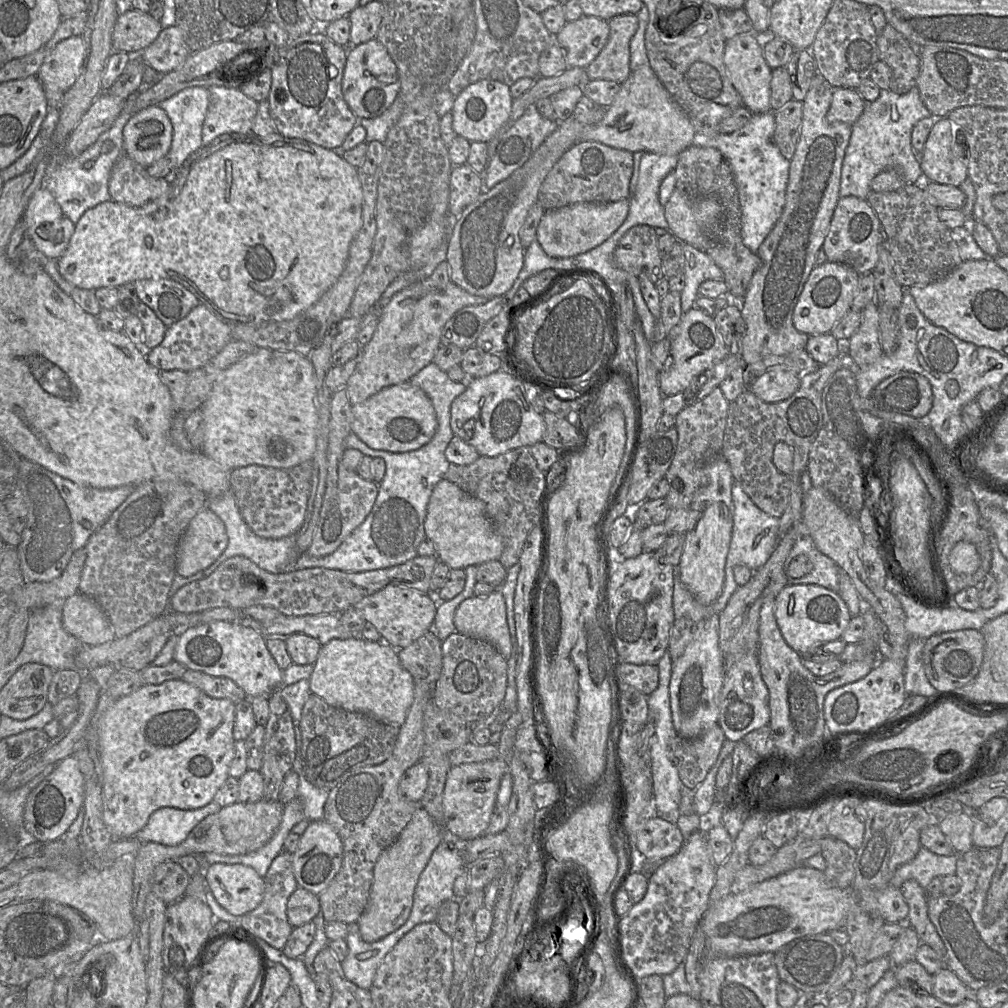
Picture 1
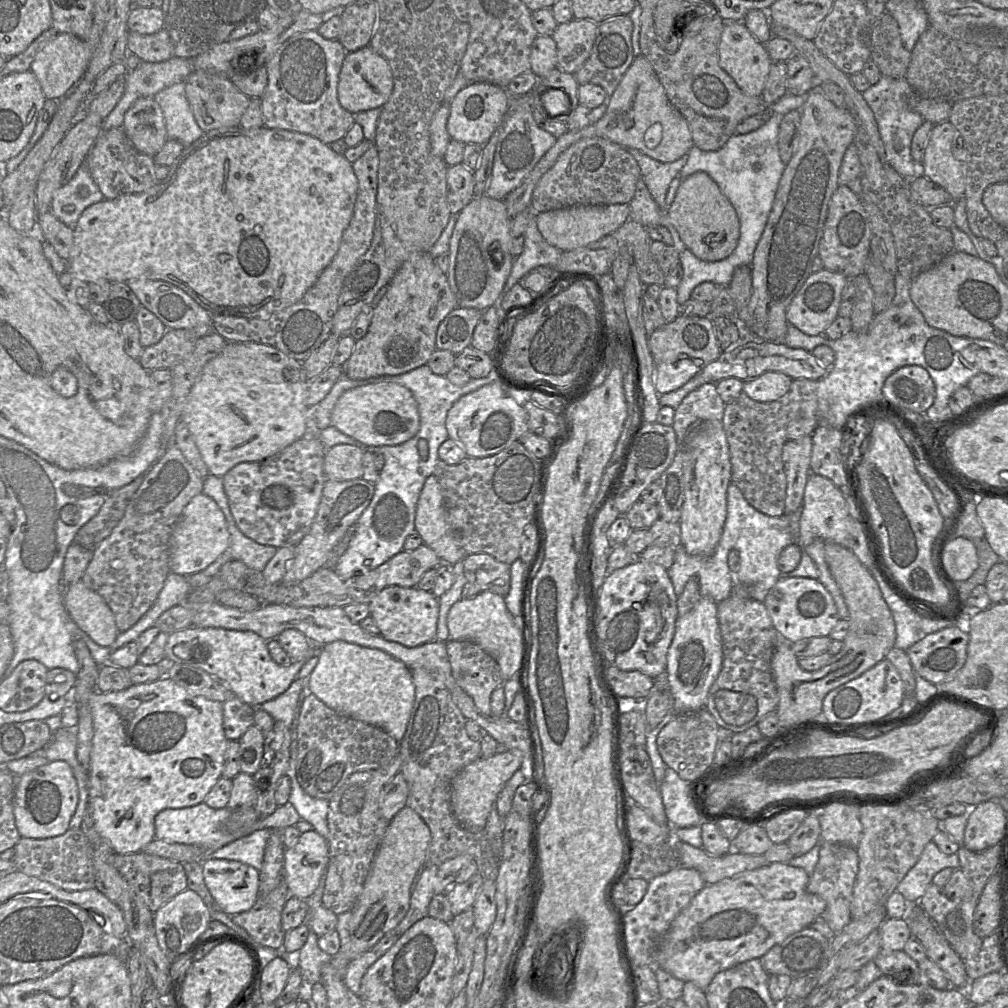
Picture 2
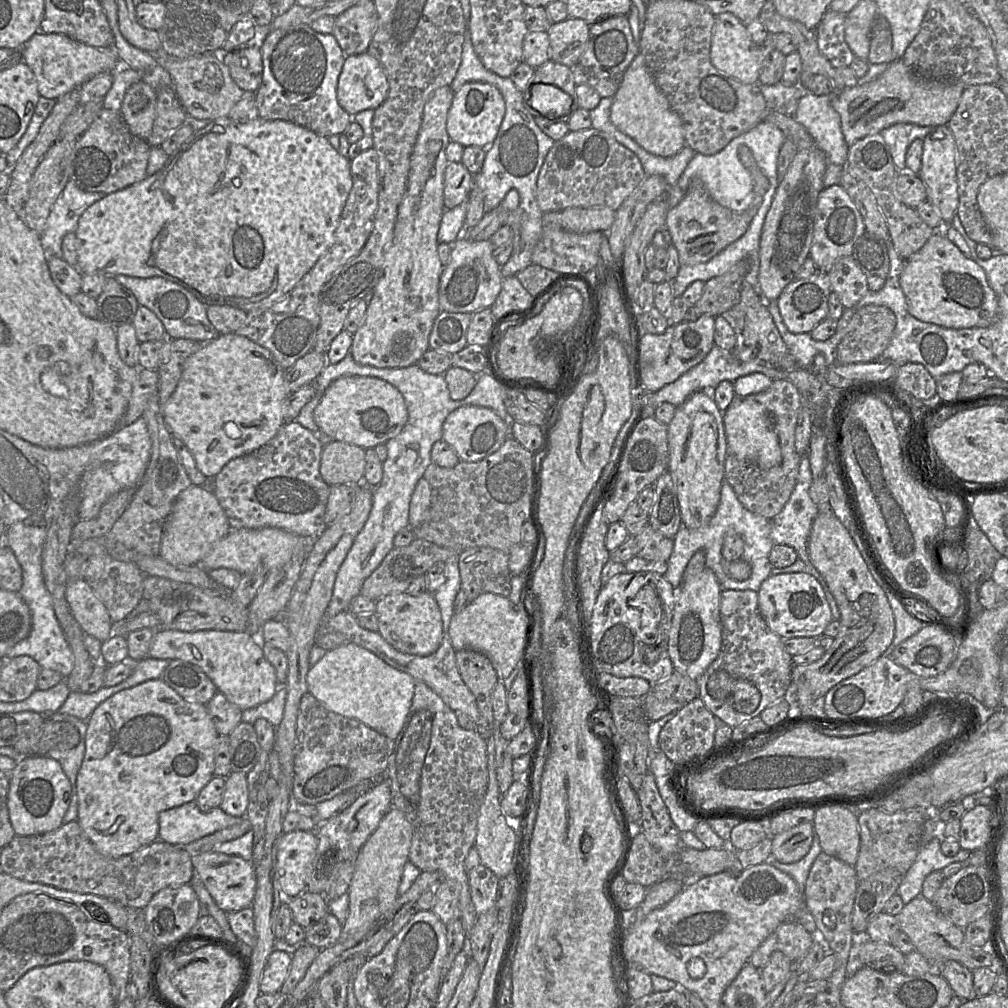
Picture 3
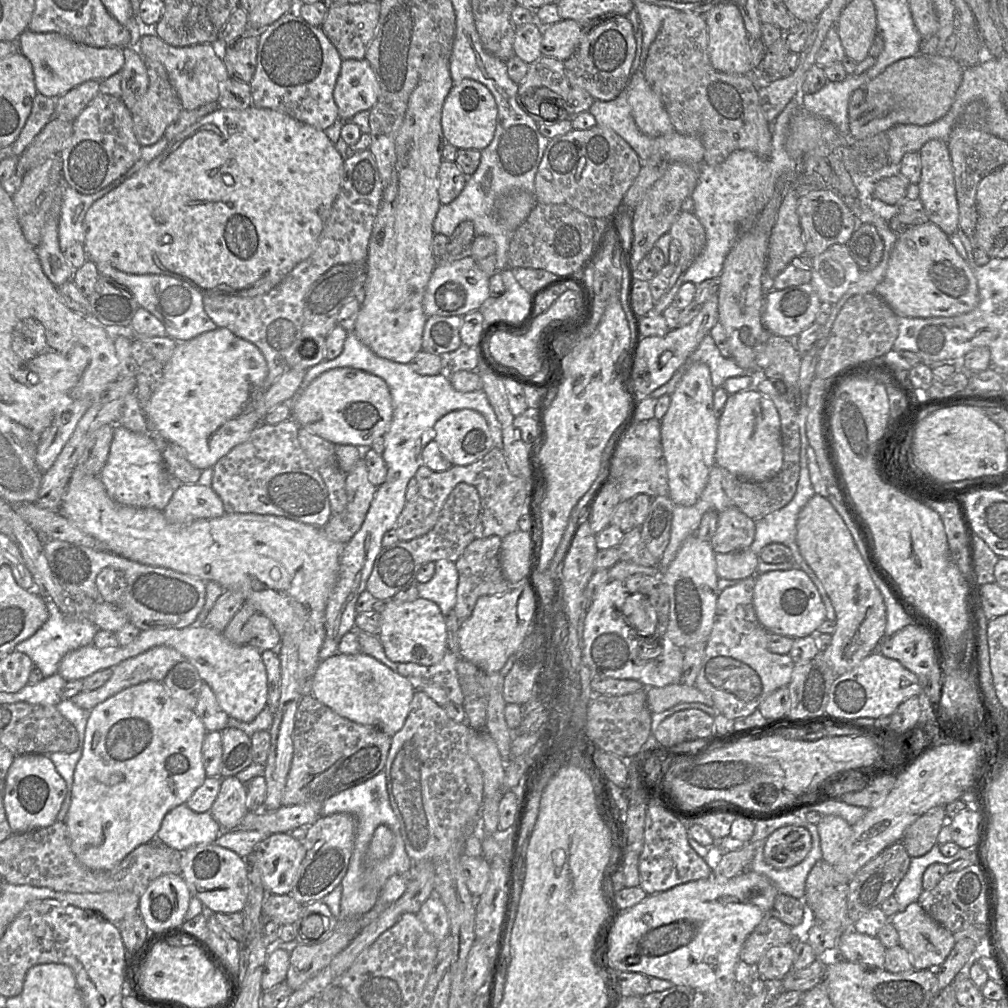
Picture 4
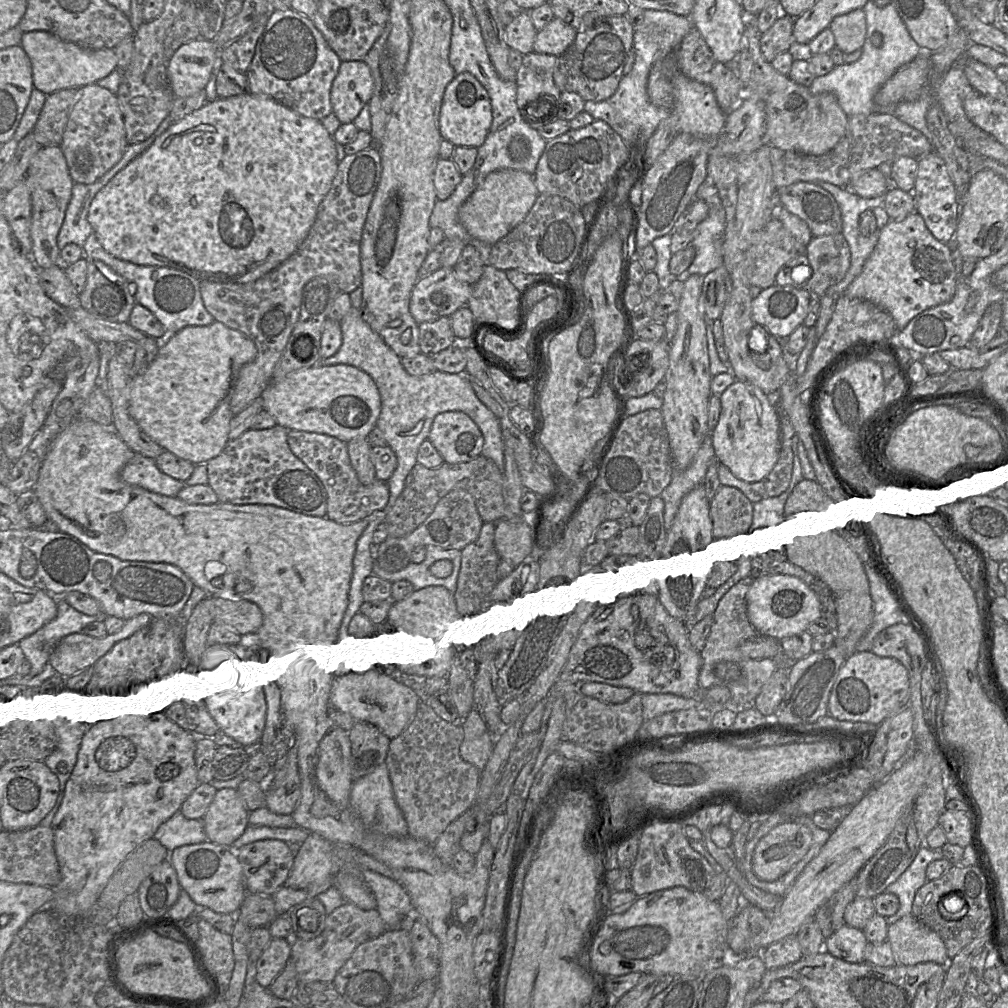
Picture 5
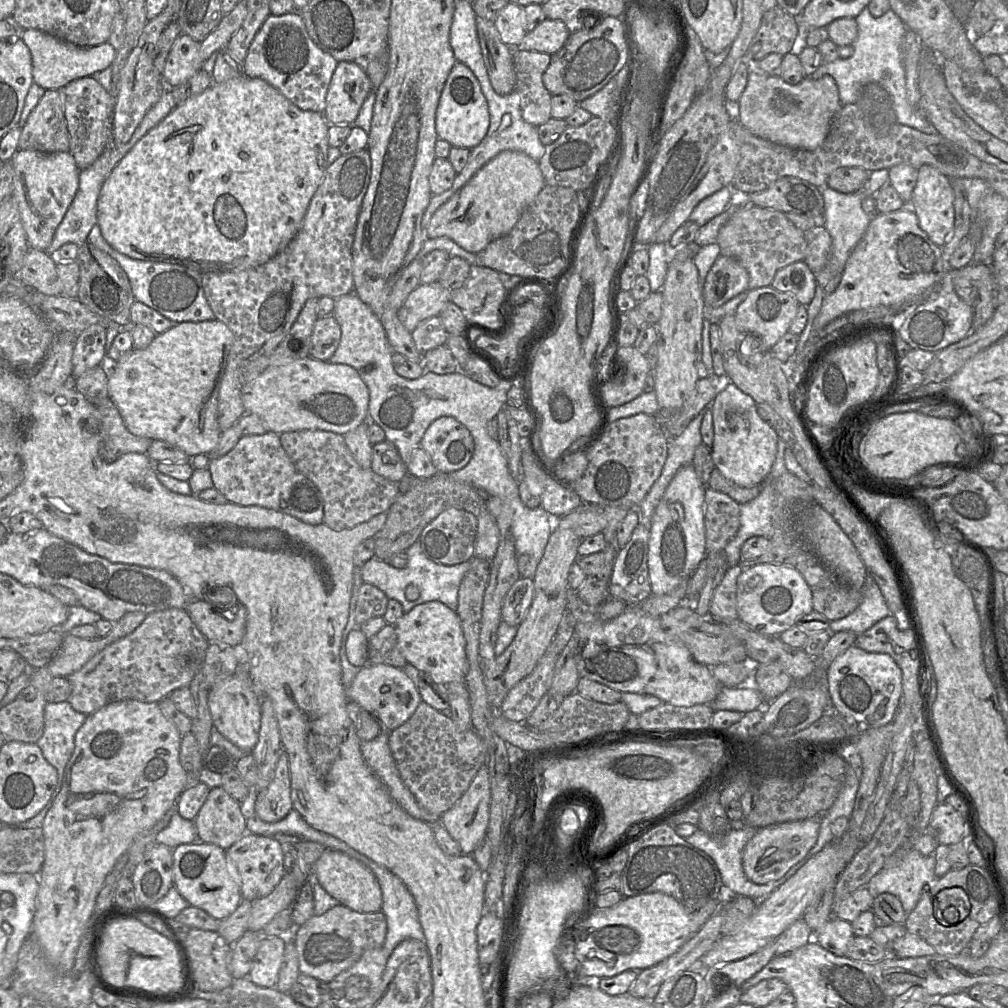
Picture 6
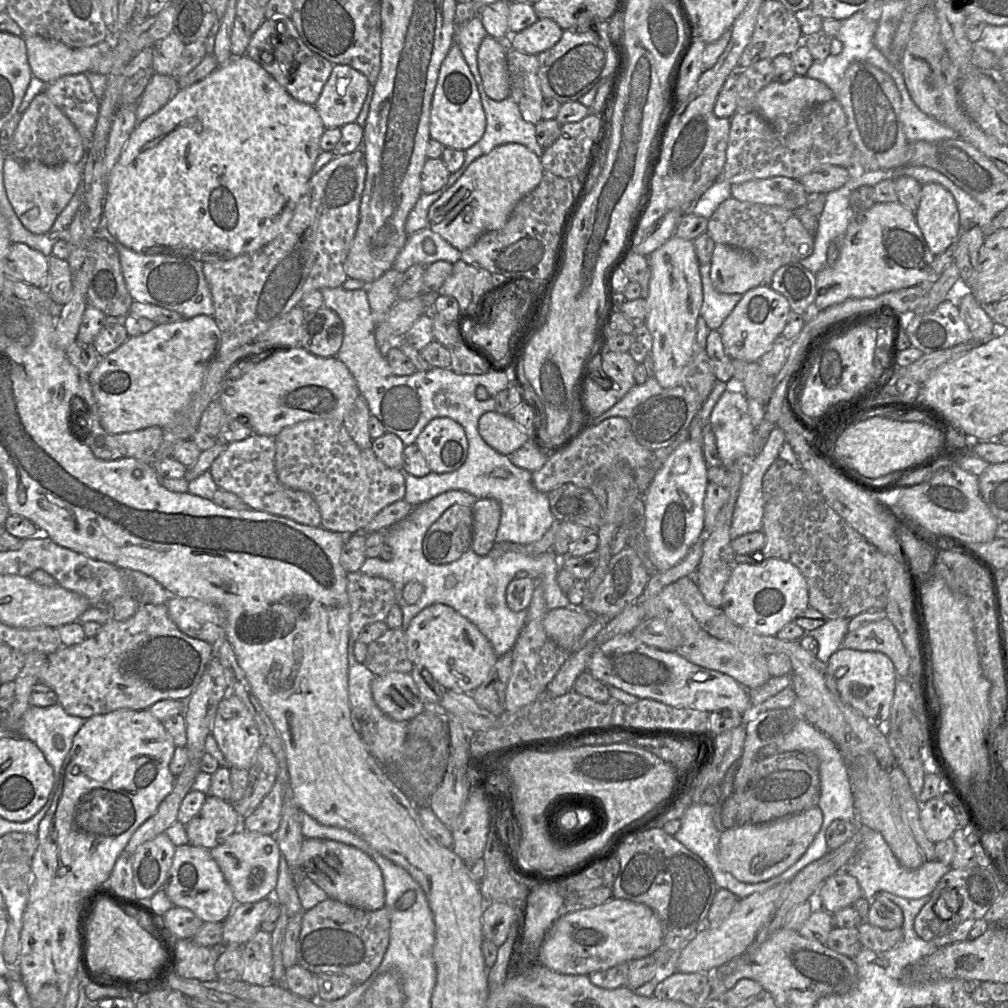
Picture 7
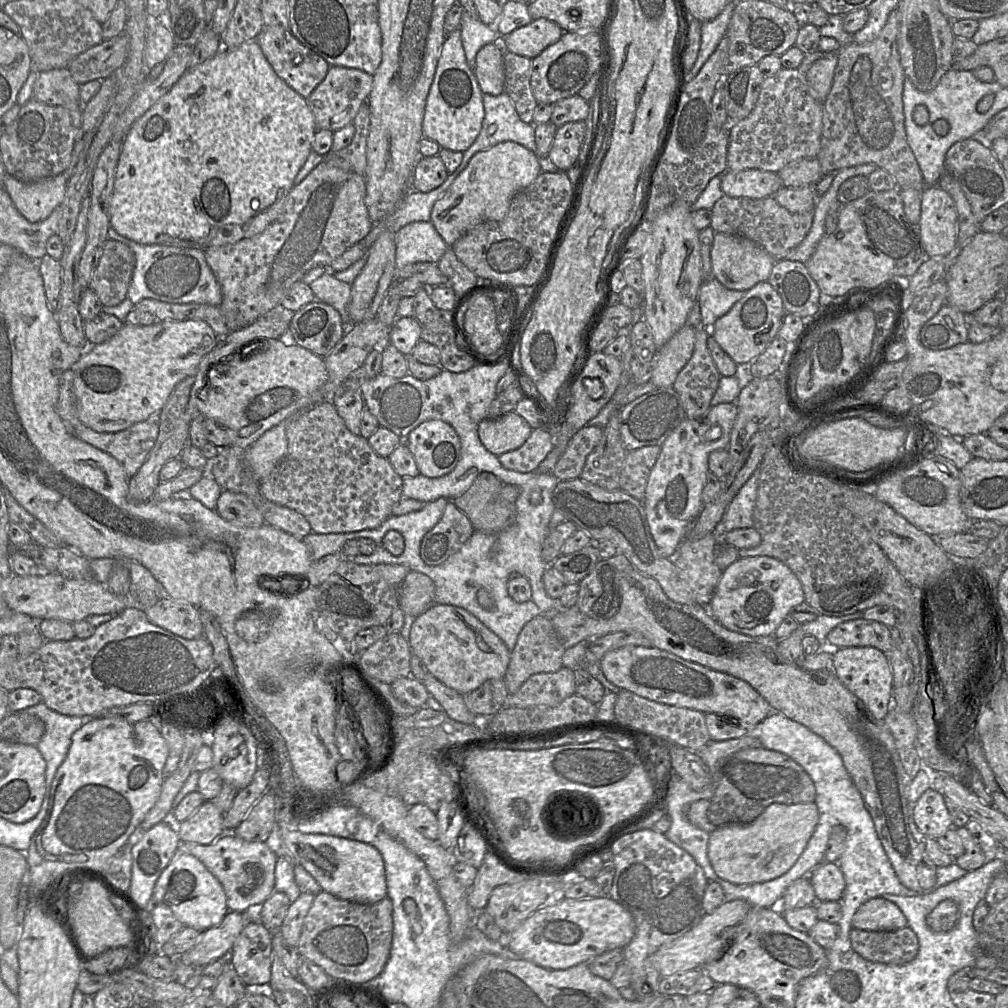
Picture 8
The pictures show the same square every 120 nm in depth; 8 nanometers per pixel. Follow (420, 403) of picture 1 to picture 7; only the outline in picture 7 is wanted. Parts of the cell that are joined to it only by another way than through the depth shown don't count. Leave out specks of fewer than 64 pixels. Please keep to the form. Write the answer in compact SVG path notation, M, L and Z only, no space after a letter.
M300 345L272 349L268 358L237 379L228 379L229 372L217 398L225 413L250 427L252 435L275 438L283 429L305 420L343 421L360 395L353 375L342 361L316 356Z

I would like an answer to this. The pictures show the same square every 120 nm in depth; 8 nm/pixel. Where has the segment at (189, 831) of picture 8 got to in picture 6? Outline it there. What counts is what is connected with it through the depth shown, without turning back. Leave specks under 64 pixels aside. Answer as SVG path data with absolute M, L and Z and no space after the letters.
M221 786L210 790L193 822L198 841L214 844L224 850L248 831L241 804Z

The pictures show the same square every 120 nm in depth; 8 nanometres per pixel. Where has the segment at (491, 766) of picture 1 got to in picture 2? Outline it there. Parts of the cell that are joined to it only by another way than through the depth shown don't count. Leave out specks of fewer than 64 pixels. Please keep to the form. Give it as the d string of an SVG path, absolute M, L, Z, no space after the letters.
M511 749L489 758L480 757L459 771L451 782L451 807L455 818L463 828L480 834L485 828L496 799L512 775L520 769L523 753Z

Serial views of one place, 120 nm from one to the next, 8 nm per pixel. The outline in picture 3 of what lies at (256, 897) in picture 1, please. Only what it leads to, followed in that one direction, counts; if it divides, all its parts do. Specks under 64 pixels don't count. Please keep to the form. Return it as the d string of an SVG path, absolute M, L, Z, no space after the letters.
M207 851L193 857L194 873L199 876L216 905L224 912L250 907L256 889L256 873L252 862L236 855Z

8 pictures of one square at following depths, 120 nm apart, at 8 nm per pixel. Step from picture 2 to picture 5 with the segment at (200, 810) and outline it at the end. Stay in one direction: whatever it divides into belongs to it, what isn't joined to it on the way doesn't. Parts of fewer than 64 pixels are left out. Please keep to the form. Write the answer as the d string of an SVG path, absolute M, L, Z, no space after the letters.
M180 809L174 810L159 824L153 837L169 851L207 839L201 817L187 817Z

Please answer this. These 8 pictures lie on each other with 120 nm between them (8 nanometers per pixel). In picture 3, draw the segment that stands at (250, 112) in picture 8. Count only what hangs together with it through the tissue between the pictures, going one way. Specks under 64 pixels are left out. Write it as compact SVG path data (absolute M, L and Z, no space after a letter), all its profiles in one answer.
M228 116L217 118L209 121L202 129L193 131L189 139L174 155L169 156L166 164L155 174L105 195L82 213L75 231L77 268L82 274L103 272L106 278L118 274L139 278L162 277L179 284L207 306L231 305L243 309L266 307L288 293L330 248L351 188L350 160L335 150L327 137L280 119L265 120L258 117L240 123Z

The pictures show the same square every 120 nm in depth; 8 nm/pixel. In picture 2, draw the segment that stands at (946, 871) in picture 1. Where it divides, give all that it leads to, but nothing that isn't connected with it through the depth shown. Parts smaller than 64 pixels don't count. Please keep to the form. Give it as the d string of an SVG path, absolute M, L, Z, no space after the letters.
M931 841L925 846L917 863L899 883L896 891L905 898L908 905L917 904L932 883L933 877L945 868L959 869L958 855L942 853Z

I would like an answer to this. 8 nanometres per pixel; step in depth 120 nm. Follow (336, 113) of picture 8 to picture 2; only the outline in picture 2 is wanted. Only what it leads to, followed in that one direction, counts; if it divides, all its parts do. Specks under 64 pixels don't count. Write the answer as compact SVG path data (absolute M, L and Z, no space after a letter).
M369 45L347 53L339 75L338 100L352 114L382 107L390 98L394 87L392 71L387 60Z

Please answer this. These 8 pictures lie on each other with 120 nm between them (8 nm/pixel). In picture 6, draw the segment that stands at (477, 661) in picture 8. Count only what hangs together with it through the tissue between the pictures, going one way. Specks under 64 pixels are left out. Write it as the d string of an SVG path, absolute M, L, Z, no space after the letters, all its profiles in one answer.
M432 600L413 607L395 624L398 647L407 663L426 672L437 684L465 682L468 661L465 638L456 613L440 601Z

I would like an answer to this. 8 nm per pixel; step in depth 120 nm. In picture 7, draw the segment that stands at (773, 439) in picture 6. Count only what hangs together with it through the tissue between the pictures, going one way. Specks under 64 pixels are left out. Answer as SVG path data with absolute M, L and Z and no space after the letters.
M726 390L714 406L709 423L724 468L753 453L756 428L752 425L745 395Z

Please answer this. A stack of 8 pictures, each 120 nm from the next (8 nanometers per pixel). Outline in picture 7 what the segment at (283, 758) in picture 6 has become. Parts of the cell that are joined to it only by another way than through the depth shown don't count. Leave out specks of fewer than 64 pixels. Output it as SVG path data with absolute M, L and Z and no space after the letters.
M276 779L260 804L242 819L241 828L250 832L273 835L277 831L284 798L284 785Z

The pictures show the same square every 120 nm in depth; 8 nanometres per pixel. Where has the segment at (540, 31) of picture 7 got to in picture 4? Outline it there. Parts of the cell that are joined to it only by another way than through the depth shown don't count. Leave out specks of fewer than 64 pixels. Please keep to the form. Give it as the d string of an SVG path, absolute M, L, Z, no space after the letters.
M561 19L543 27L542 55L566 61L580 44L584 32L585 29L571 19Z

